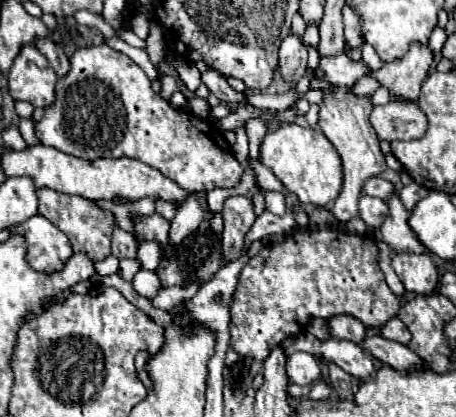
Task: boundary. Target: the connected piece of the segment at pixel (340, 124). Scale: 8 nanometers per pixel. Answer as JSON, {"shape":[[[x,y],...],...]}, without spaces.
{"shape":[[[349,88],[345,90],[331,90],[329,94],[325,94],[323,102],[321,102],[321,112],[319,112],[319,128],[321,132],[331,140],[331,144],[337,148],[341,160],[343,160],[343,172],[345,172],[345,180],[343,180],[343,190],[339,194],[339,198],[335,200],[331,212],[339,222],[349,222],[351,218],[359,216],[359,208],[357,202],[361,198],[361,190],[363,184],[373,178],[379,176],[381,172],[387,170],[385,166],[385,158],[379,150],[379,138],[373,132],[373,126],[369,122],[369,112],[373,110],[373,104],[367,98],[357,98],[349,92]]]}

